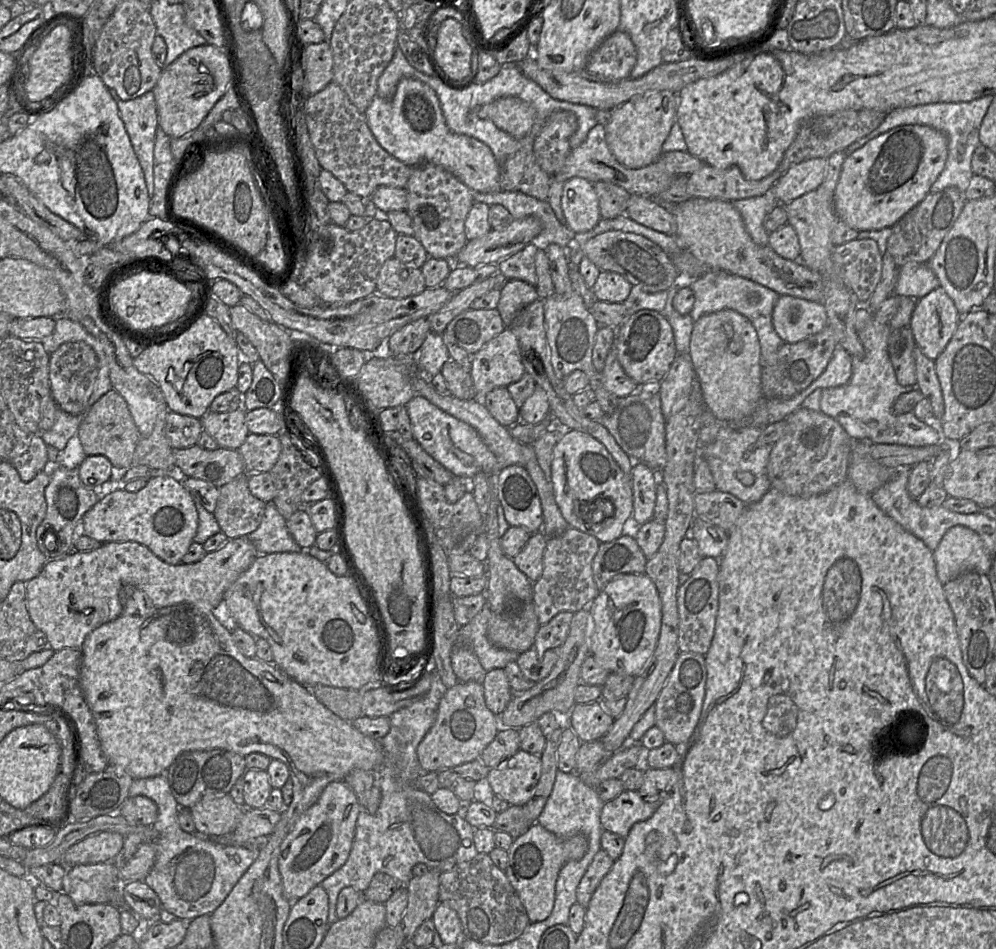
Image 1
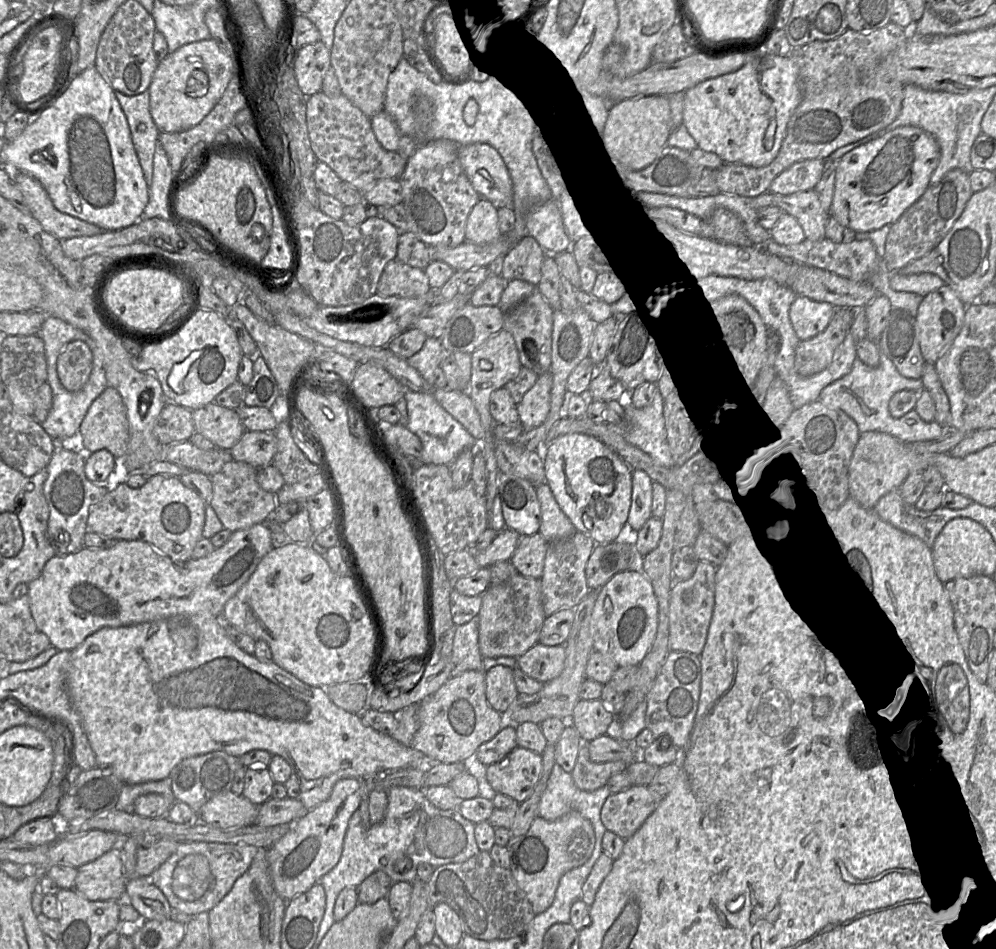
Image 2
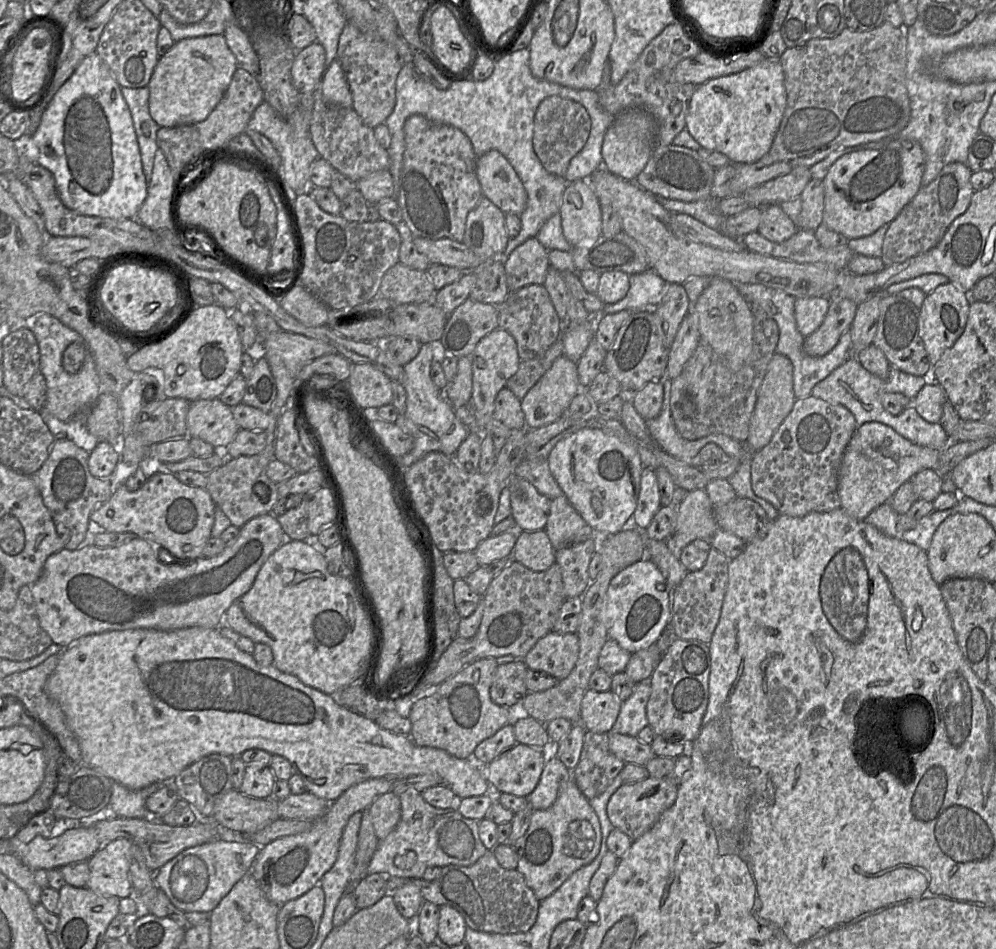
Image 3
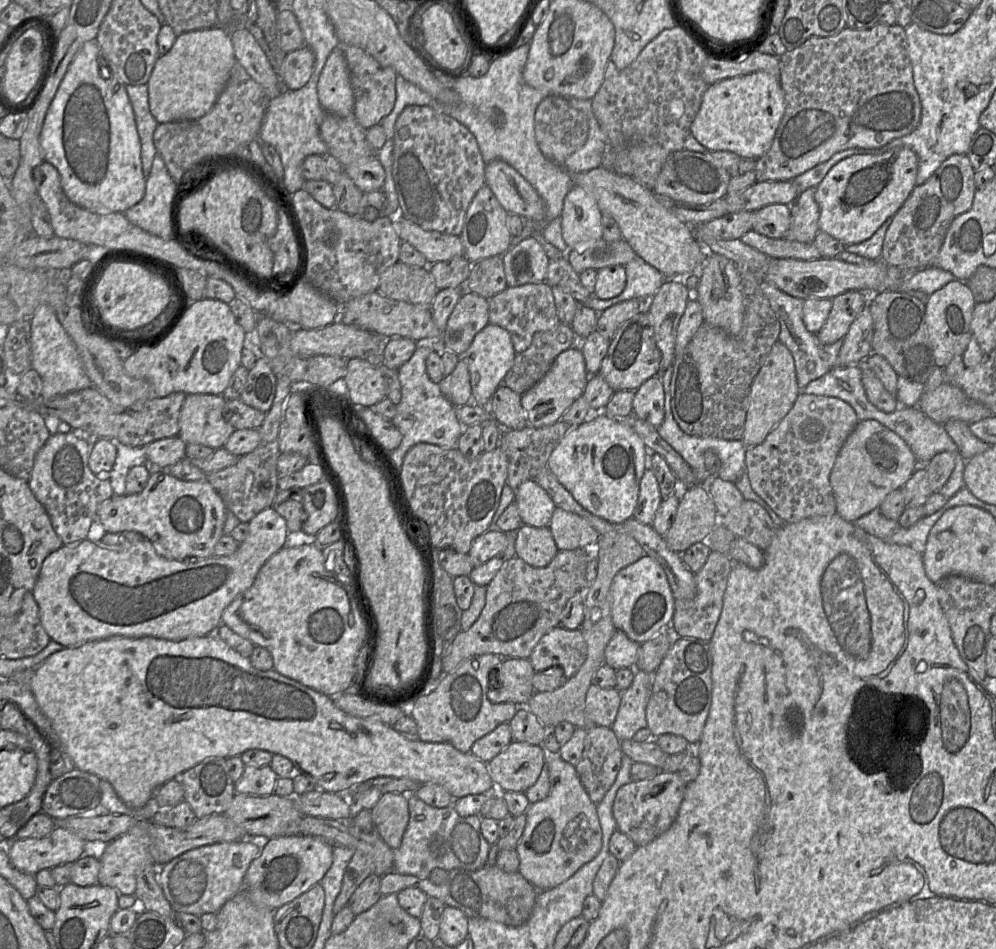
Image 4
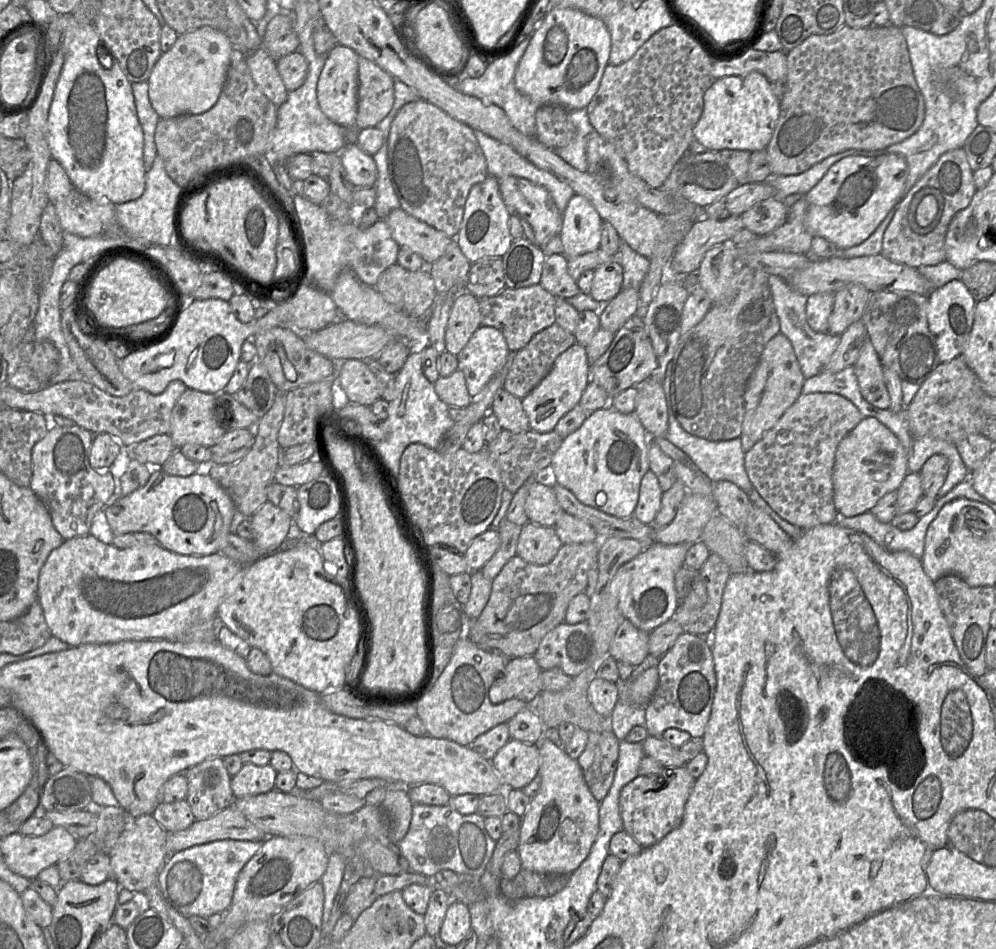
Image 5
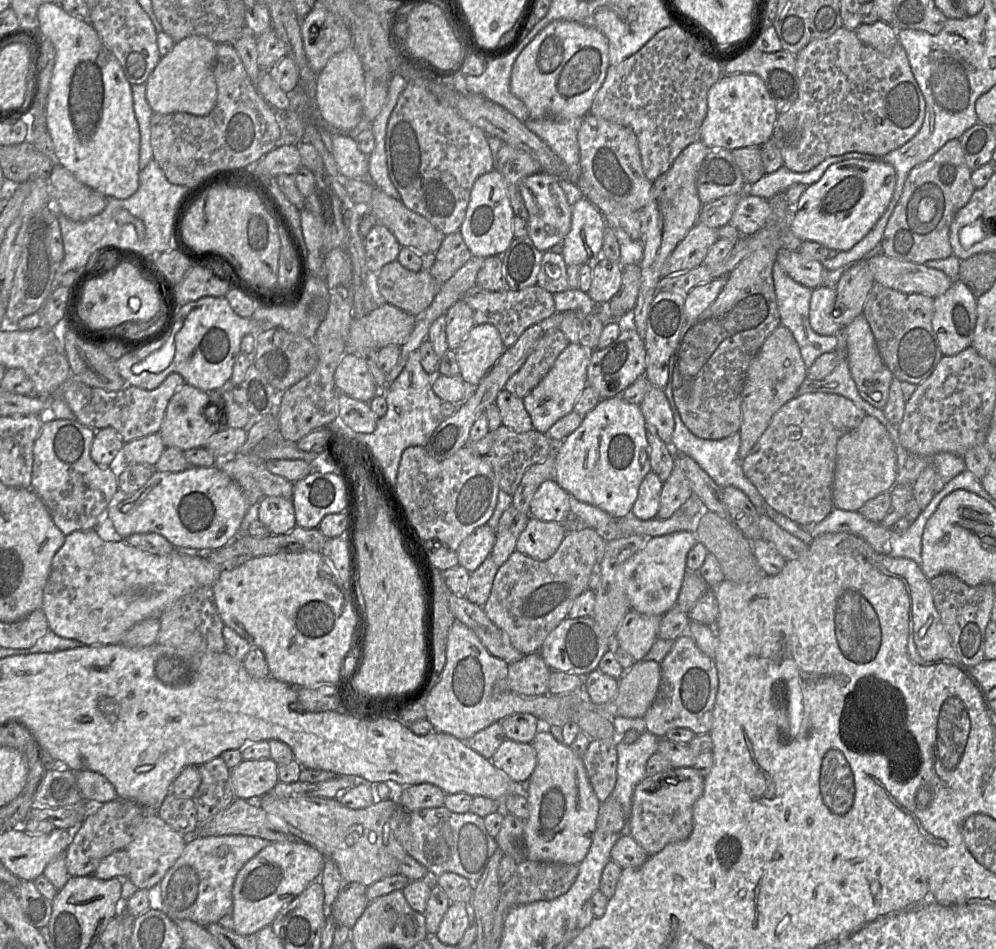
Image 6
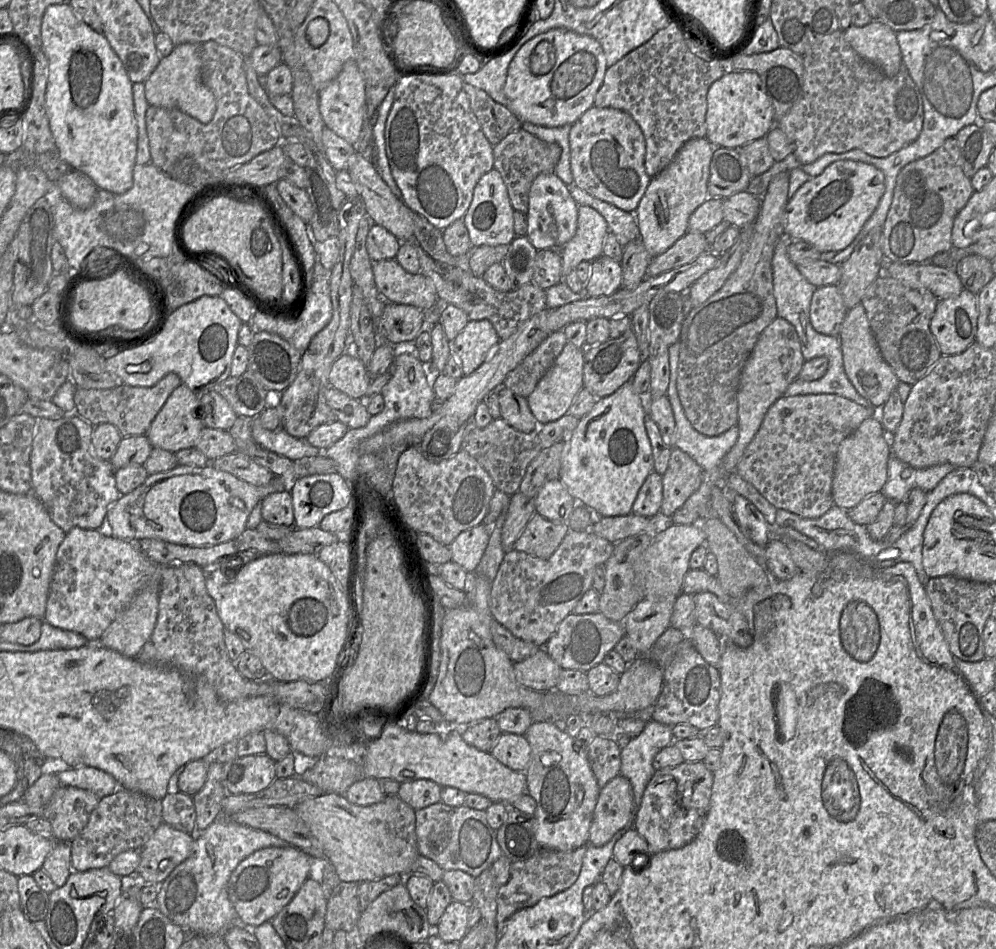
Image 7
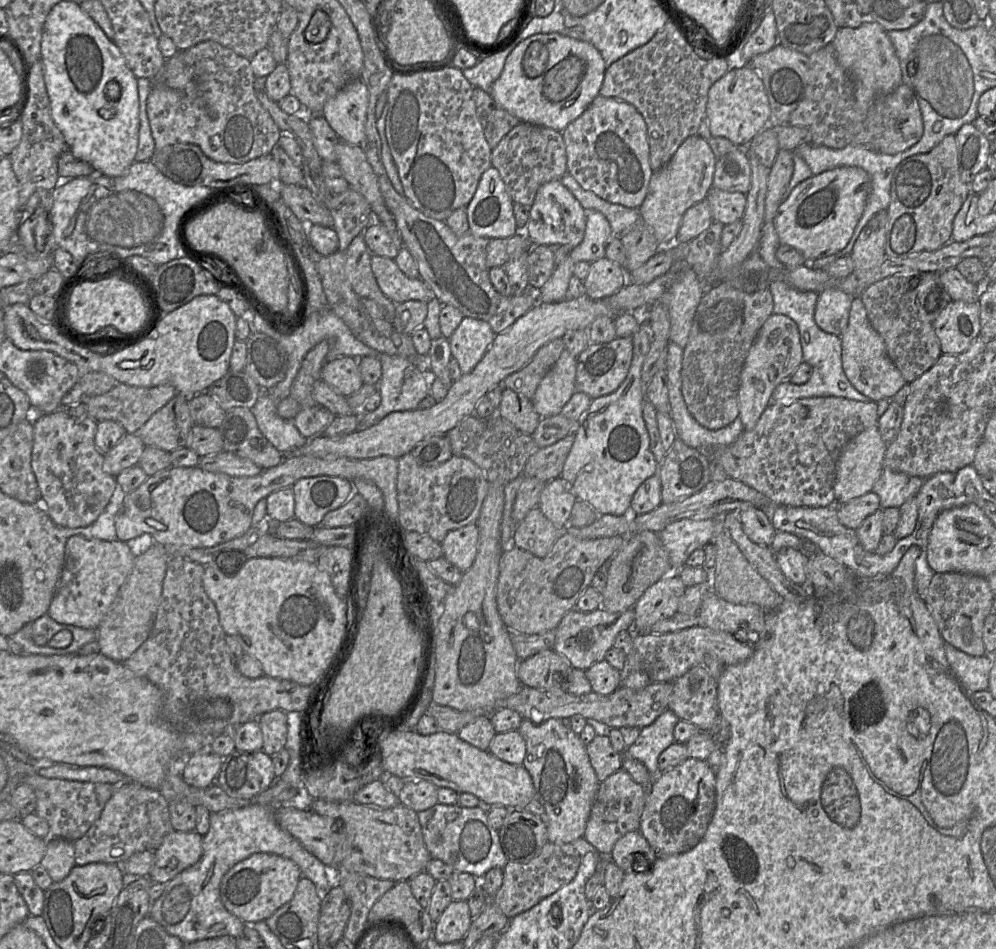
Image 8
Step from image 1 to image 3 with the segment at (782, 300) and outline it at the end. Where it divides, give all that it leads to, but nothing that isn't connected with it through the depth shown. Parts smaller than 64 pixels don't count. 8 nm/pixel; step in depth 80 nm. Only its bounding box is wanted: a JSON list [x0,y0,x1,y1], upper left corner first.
[794,297,830,337]

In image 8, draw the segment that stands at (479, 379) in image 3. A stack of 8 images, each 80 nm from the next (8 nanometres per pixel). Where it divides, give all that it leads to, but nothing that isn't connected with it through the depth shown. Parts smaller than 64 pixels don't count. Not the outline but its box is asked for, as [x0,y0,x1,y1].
[448,317,495,374]

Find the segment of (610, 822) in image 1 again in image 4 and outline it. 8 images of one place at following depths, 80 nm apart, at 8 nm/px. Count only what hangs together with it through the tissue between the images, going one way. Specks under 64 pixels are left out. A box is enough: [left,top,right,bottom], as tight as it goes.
[613,771,687,846]

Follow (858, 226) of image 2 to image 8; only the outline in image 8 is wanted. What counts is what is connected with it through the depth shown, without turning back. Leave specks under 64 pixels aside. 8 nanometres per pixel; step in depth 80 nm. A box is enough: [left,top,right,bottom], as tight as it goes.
[774,166,870,262]

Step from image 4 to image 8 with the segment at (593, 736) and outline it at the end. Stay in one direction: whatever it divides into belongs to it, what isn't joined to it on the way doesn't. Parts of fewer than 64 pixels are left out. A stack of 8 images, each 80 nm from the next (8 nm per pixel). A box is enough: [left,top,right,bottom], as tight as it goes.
[586,731,623,782]

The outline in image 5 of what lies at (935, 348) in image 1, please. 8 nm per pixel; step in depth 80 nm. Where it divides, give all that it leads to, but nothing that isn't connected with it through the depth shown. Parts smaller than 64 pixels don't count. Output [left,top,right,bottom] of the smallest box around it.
[928,280,976,363]

